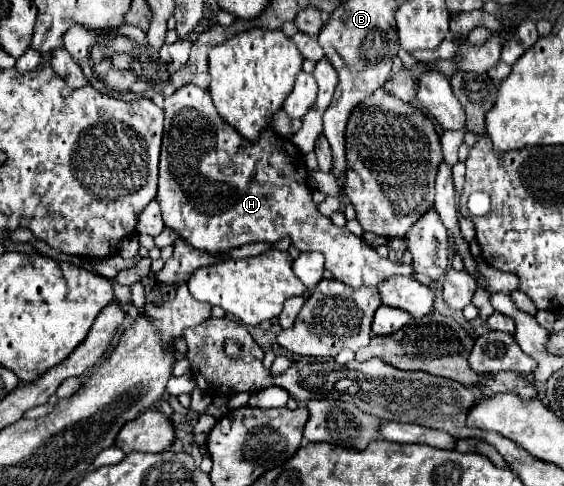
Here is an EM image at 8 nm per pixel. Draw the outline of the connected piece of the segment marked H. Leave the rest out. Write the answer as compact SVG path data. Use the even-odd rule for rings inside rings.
M184 85L174 95L166 97L166 131L160 155L160 181L156 201L160 203L166 227L170 227L178 237L188 241L192 247L206 253L222 253L246 243L274 243L282 237L290 237L292 245L300 251L320 251L326 259L326 269L332 271L334 279L350 287L378 287L382 281L394 275L412 275L412 267L406 263L392 263L382 259L374 249L370 249L360 237L350 233L346 227L336 227L328 217L324 217L316 203L312 201L312 189L308 187L308 169L304 163L304 153L296 145L266 127L258 141L244 139L232 125L228 125L216 111L210 91L196 85ZM212 157L212 173L200 175L206 161Z

